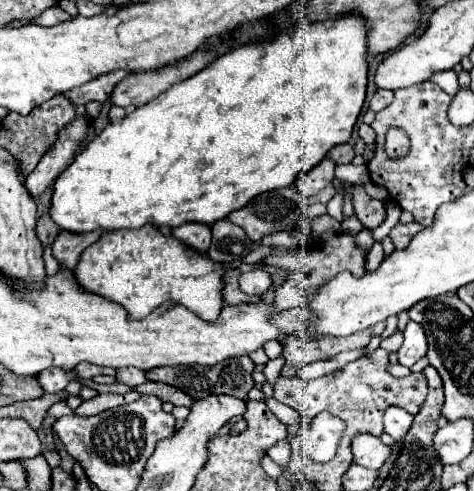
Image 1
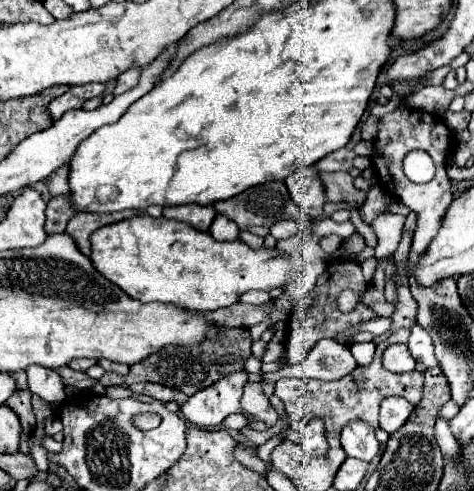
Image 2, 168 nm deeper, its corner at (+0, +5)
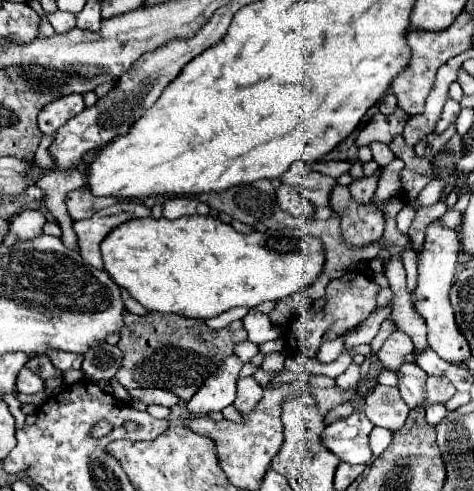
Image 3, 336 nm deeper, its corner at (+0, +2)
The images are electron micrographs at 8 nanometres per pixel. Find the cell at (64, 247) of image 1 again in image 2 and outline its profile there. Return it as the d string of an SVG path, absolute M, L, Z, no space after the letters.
M117 211L117 213L77 213L69 225L67 225L67 233L75 237L77 247L81 249L83 255L91 255L91 243L89 237L95 229L129 219L133 215L139 215L139 211Z

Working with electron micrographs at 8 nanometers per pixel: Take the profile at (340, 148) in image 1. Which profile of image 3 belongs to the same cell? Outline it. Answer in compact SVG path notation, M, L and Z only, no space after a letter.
M329 160L329 162L315 162L313 164L313 170L321 172L321 174L327 174L331 178L339 178L341 174L347 174L351 168L349 162L341 162L341 160Z

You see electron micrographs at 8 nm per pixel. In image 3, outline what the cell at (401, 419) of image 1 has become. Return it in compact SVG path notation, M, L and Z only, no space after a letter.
M375 386L365 400L365 414L375 426L395 432L405 424L409 406L401 398L397 386Z

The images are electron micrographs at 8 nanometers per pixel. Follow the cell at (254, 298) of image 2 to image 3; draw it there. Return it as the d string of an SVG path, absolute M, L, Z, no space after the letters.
M255 308L249 310L249 314L243 318L243 324L249 332L249 342L253 344L263 344L269 340L277 340L281 336L281 330L271 326L269 316L263 312L257 312Z

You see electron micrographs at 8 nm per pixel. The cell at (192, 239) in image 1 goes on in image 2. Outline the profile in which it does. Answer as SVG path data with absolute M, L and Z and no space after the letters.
M187 203L185 207L165 207L163 209L163 217L185 221L201 231L207 231L211 227L211 221L215 219L215 215L217 211L213 207L201 207L201 205L191 205L191 203Z

